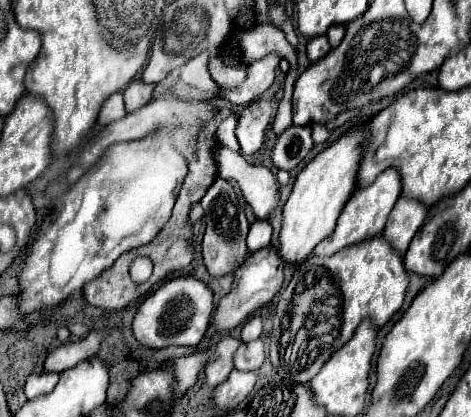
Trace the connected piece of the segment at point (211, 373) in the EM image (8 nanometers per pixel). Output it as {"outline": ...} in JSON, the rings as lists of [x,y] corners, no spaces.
{"outline":[[[230,336],[222,338],[216,344],[216,352],[214,352],[212,360],[204,368],[204,378],[206,378],[206,384],[210,388],[216,388],[234,370],[234,354],[240,348],[240,344],[242,344],[240,340],[234,340]]]}

